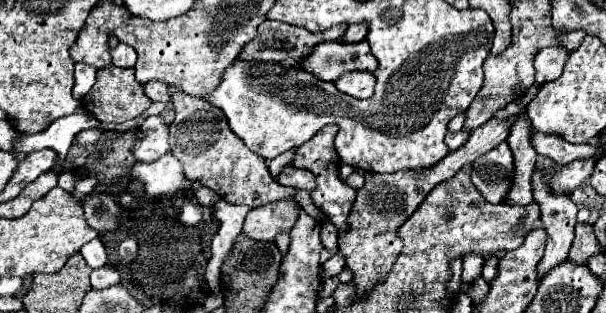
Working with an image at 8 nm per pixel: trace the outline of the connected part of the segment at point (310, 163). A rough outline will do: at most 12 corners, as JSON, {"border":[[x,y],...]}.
{"border":[[334,126],[298,146],[290,164],[316,176],[312,202],[342,232],[356,190],[338,178]]}

